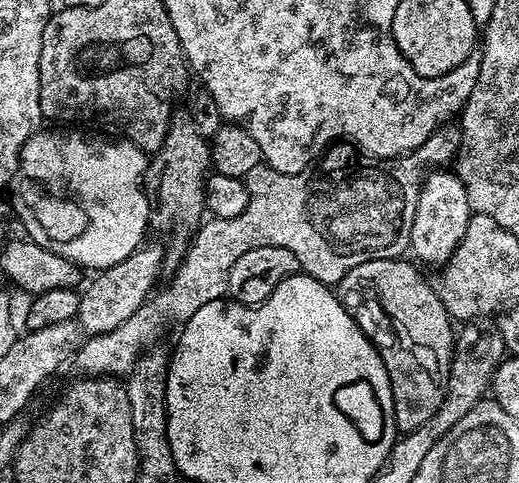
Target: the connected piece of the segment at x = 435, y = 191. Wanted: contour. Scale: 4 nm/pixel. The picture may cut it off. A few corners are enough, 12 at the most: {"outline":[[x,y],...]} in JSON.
{"outline":[[450,169],[422,182],[410,251],[449,262],[468,229],[466,186]]}

